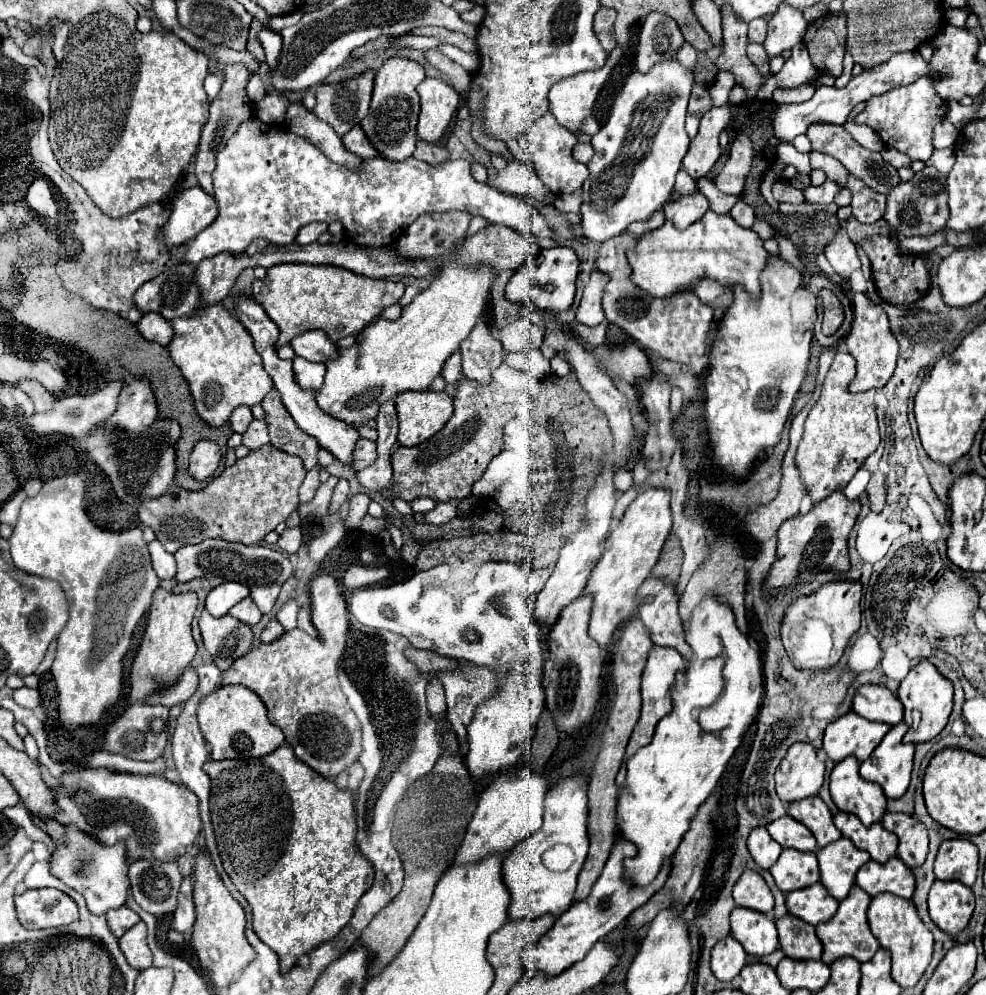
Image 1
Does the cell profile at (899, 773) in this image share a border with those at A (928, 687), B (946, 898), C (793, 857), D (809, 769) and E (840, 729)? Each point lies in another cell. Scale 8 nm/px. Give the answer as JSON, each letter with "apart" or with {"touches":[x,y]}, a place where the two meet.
{"A":{"touches":[905,734]},"B":"apart","C":"apart","D":"apart","E":{"touches":[877,745]}}

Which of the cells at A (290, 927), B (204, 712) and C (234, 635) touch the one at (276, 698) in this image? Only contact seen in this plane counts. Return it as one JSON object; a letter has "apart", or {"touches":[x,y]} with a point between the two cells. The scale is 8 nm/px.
{"A":{"touches":[307,763]},"B":{"touches":[263,703]},"C":{"touches":[235,660]}}

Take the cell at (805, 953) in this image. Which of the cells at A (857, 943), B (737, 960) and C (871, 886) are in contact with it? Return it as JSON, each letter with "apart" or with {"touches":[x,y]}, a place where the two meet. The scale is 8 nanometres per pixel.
{"A":{"touches":[819,941]},"B":"apart","C":"apart"}

